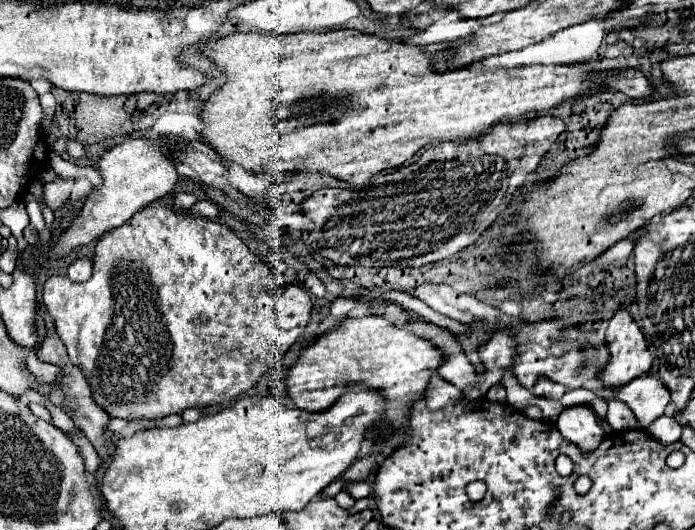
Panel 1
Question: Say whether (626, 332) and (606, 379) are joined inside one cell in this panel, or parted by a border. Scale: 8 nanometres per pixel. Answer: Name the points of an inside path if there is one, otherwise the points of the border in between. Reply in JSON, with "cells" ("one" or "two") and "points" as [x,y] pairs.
{"cells":"one","points":[[622,342],[621,368]]}

